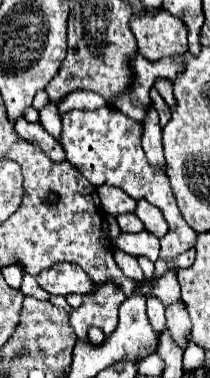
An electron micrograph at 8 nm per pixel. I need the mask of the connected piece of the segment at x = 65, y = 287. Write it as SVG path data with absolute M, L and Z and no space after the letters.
M53 264L53 268L47 268L37 276L37 282L43 290L49 294L89 294L93 290L93 284L89 276L85 276L83 268L77 268L77 264Z

